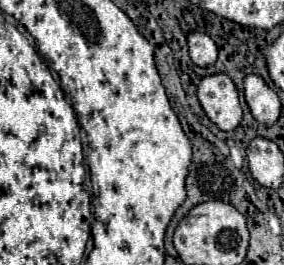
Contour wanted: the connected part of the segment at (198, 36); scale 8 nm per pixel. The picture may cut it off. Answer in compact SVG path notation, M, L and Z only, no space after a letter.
M190 32L187 35L188 52L195 66L211 66L217 60L217 46L215 42L203 32Z

